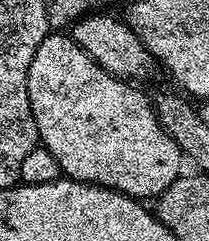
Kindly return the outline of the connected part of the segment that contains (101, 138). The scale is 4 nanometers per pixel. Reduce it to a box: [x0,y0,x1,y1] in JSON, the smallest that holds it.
[27,33,183,201]

